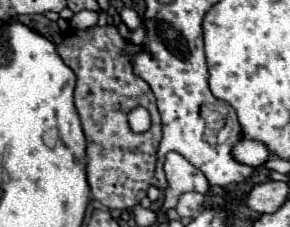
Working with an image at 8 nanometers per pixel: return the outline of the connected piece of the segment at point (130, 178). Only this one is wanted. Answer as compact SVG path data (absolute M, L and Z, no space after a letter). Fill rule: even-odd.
M115 25L105 27L91 27L83 31L73 31L67 35L59 45L57 51L61 59L75 71L77 87L75 87L75 107L83 123L83 133L87 137L87 183L91 187L93 199L105 205L111 211L125 211L135 205L147 195L149 181L155 171L155 153L161 141L161 117L155 105L155 95L151 87L133 73L133 57L141 51L139 45L129 43L125 37L119 35ZM135 107L147 107L151 113L151 129L147 133L133 133L127 116Z

